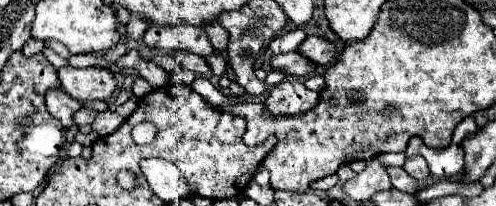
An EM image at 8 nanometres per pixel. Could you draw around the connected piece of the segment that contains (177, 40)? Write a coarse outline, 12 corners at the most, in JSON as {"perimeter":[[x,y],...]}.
{"perimeter":[[149,26],[149,48],[219,54],[203,28]]}

